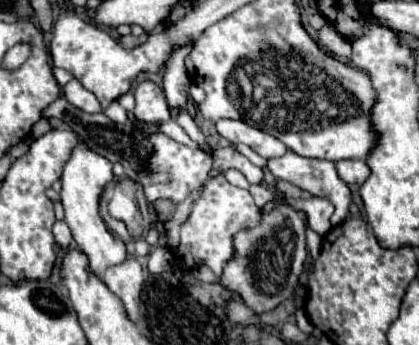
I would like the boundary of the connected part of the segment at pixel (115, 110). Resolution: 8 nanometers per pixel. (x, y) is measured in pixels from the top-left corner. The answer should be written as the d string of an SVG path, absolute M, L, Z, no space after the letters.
M115 100L109 108L105 108L103 110L103 114L105 116L109 116L113 122L117 122L117 124L125 124L125 126L129 126L129 128L133 128L133 122L129 120L129 116L127 116L127 112L119 106L119 102Z

